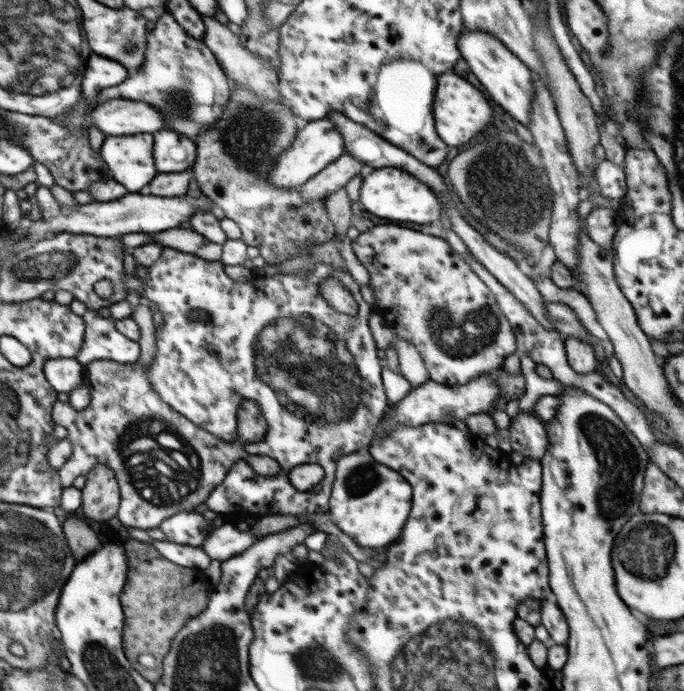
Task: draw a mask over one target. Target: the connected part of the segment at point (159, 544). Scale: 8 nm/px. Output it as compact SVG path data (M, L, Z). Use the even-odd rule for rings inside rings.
M152 539L151 545L170 562L178 563L179 566L184 566L188 569L204 570L211 563L210 556L204 552L202 547L184 546L156 539Z

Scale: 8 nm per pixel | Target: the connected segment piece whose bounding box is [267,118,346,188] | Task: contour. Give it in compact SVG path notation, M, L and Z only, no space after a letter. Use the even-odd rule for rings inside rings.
M328 118L309 121L309 123L296 134L296 140L292 142L290 150L284 150L280 154L276 164L267 176L267 180L274 186L284 188L300 187L310 177L316 176L323 168L333 163L337 158L346 154L344 139L335 123Z

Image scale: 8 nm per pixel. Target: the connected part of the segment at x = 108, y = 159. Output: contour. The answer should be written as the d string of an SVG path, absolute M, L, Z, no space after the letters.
M152 134L108 136L100 148L99 155L110 166L112 178L123 184L130 193L142 192L142 188L151 184L150 180L158 174L154 168L155 158L152 158Z

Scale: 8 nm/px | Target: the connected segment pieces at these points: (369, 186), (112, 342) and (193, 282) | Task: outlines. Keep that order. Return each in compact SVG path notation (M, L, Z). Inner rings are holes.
M396 167L376 168L363 178L359 204L370 214L393 222L432 224L440 221L440 200L427 184L422 184L409 172Z
M90 310L82 317L86 321L86 340L76 359L84 368L92 361L137 362L141 352L140 343L118 332L112 318L102 317Z
M163 247L159 257L159 311L164 324L157 329L156 356L147 368L152 387L176 412L227 443L237 441L241 402L253 400L262 409L268 428L261 441L243 444L243 448L246 455L261 454L275 458L281 468L276 476L262 476L245 458L237 460L222 484L210 494L206 506L233 523L258 521L261 517L278 514L325 513L329 510L336 461L344 455L368 450L377 424L389 408L382 378L382 354L368 326L374 310L364 301L360 285L348 269L314 261L313 269L307 275L289 273L286 278L272 278L276 282L286 280L284 304L282 290L274 292L274 296L266 296L256 286L256 280L235 281L225 273L225 264L221 260L207 261L170 247ZM326 277L337 278L352 293L359 306L357 314L340 314L326 302L319 291L319 284ZM196 308L207 312L208 320L191 320L188 312ZM301 464L319 464L324 469L322 484L318 484L312 492L300 492L290 482L289 472Z

